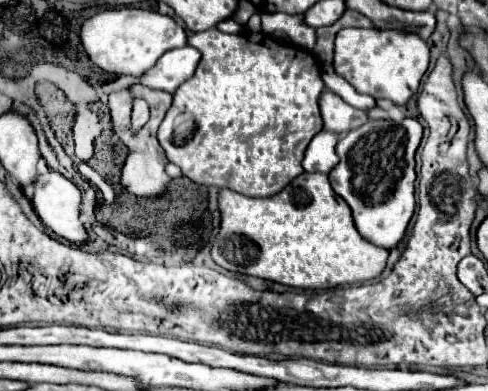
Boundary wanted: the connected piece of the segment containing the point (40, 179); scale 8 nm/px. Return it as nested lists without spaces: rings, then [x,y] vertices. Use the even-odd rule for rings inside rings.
[[[48,168],[46,174],[38,174],[36,176],[36,184],[34,184],[34,206],[36,206],[36,212],[40,216],[40,220],[52,230],[56,232],[58,236],[70,240],[70,242],[86,242],[88,240],[88,234],[78,218],[78,204],[80,204],[80,190],[68,180],[64,178],[62,174],[54,172]]]

